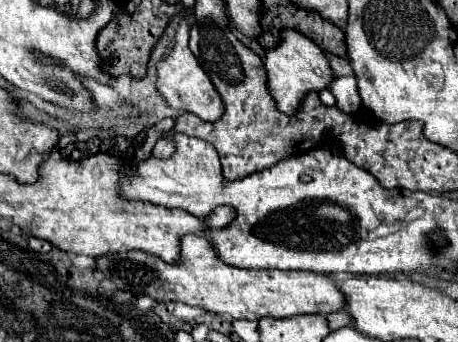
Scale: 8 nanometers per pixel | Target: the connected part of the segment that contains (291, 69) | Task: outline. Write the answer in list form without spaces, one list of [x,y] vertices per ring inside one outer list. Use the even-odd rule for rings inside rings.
[[[283,29],[279,45],[273,49],[265,49],[263,65],[265,65],[265,73],[267,73],[269,93],[273,95],[277,109],[287,115],[295,113],[301,99],[309,91],[321,91],[325,87],[329,87],[329,83],[333,81],[333,73],[331,73],[325,53],[309,37],[305,37],[303,33],[299,33],[295,29]]]

